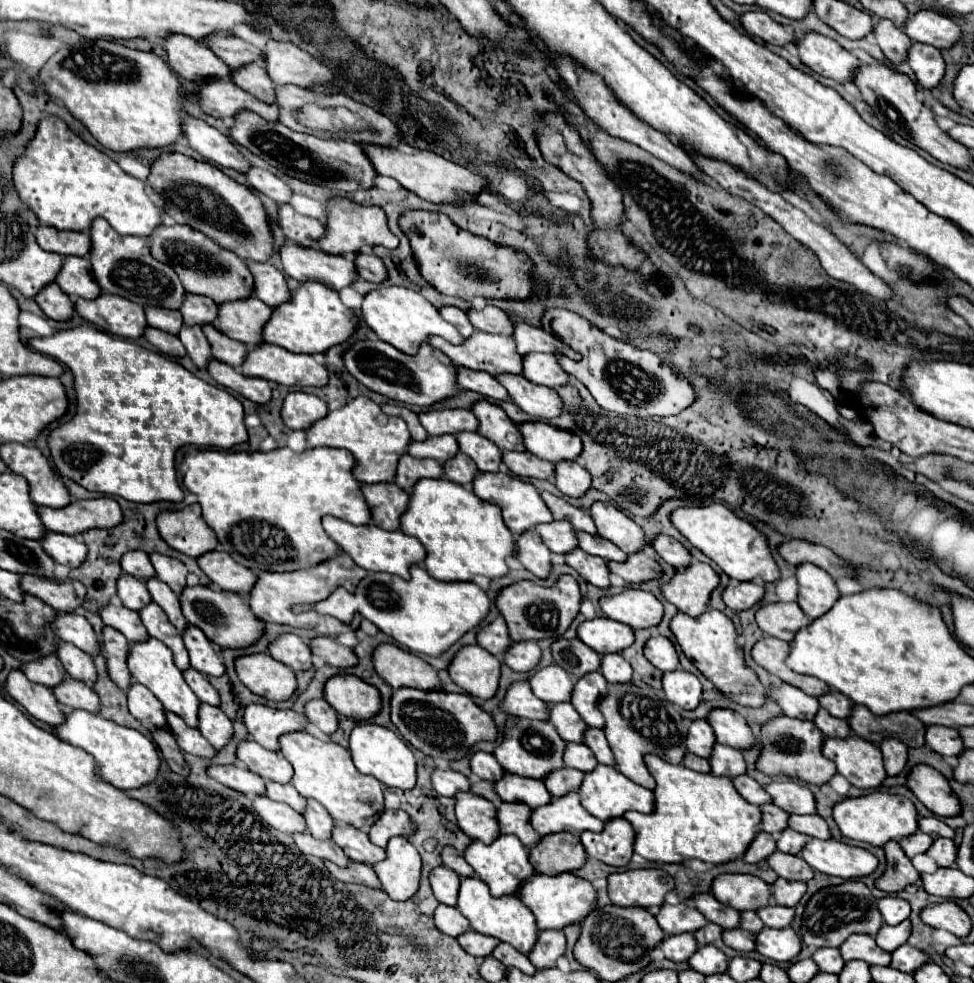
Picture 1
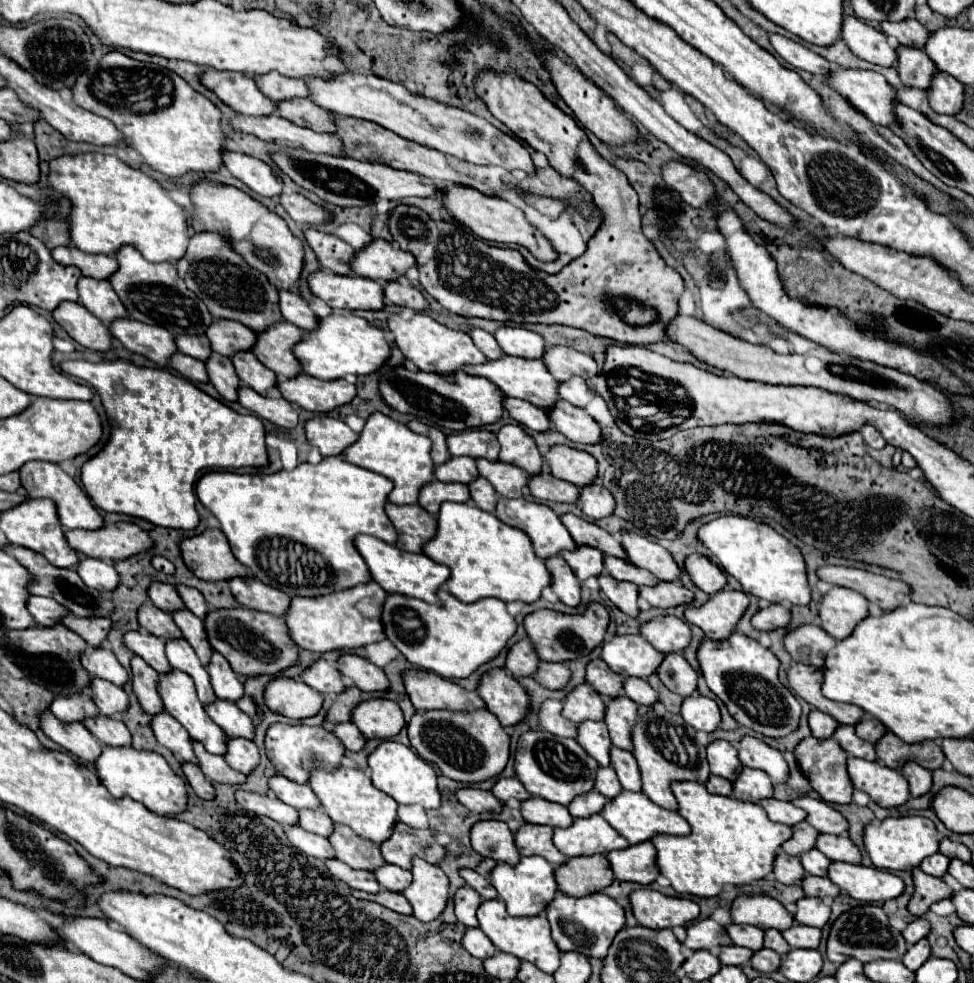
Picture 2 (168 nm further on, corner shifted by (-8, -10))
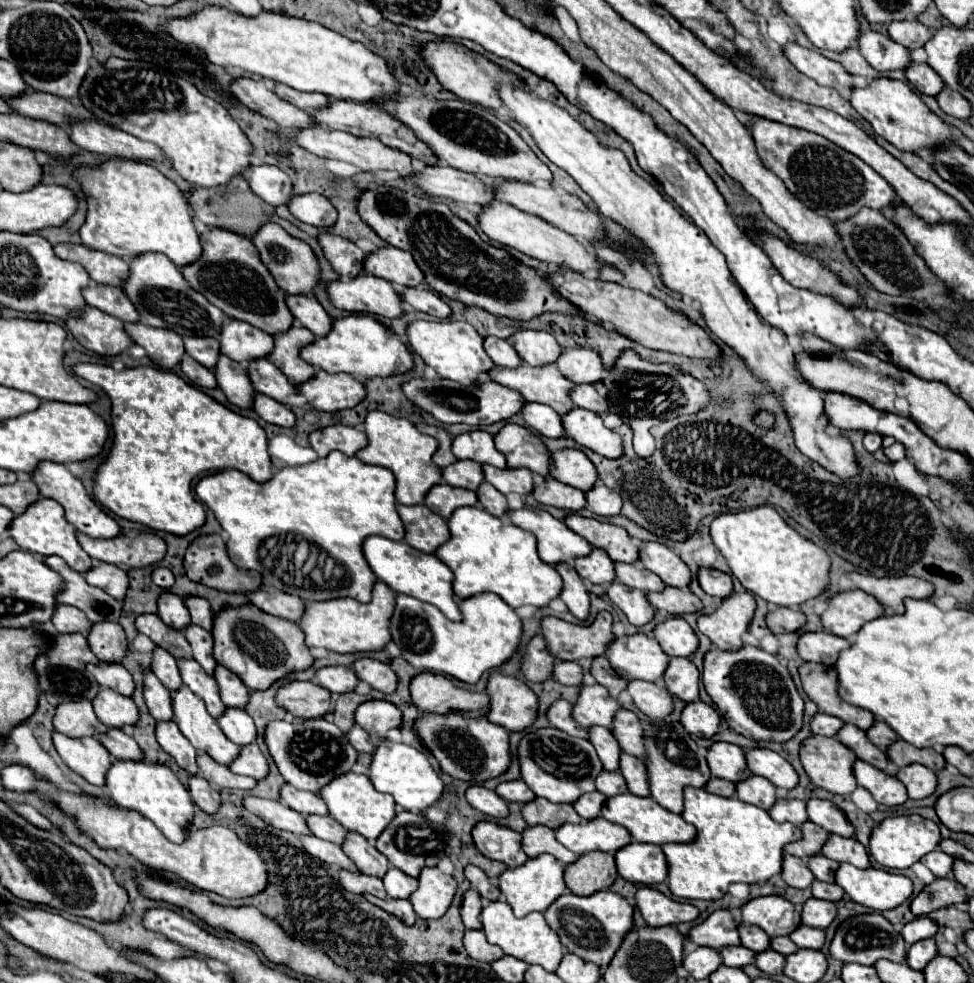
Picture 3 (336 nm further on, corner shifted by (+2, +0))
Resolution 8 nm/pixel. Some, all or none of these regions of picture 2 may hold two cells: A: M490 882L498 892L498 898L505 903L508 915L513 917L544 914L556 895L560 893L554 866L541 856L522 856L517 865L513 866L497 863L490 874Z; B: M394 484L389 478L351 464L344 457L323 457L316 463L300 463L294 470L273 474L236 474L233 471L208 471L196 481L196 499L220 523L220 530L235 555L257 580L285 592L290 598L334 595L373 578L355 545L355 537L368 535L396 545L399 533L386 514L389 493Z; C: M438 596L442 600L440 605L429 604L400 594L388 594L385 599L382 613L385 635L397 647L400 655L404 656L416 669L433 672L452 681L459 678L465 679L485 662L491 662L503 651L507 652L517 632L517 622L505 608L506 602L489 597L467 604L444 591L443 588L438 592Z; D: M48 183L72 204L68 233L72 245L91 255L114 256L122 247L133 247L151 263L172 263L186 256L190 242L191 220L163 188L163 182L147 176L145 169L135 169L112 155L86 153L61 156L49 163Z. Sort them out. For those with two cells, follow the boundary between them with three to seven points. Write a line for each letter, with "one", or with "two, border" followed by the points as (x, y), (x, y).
A: one
B: one
C: one
D: one

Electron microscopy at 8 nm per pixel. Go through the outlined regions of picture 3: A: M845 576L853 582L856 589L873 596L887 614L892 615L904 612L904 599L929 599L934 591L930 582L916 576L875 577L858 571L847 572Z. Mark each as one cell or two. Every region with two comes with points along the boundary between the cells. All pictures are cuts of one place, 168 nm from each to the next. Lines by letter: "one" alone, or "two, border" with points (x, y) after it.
A: one

